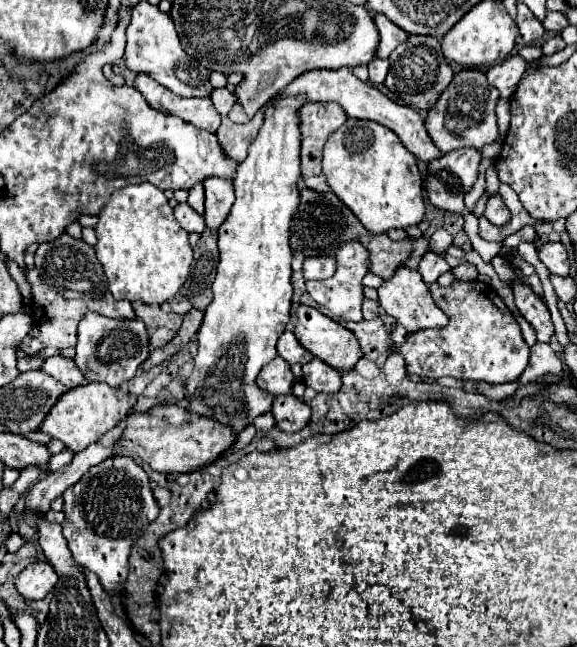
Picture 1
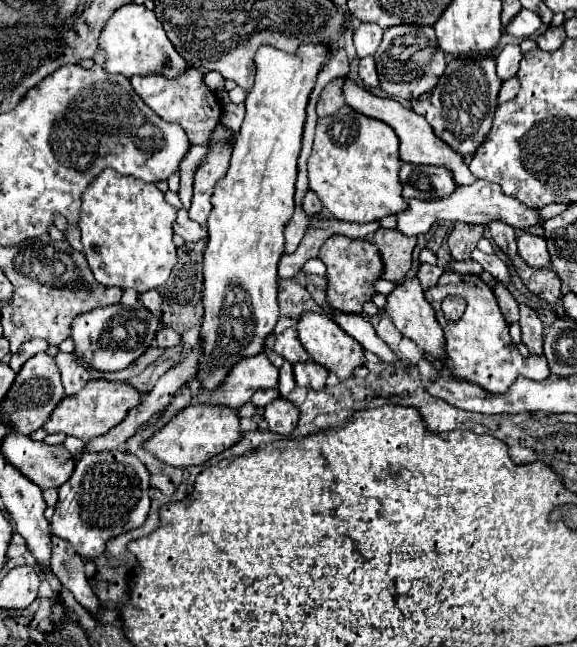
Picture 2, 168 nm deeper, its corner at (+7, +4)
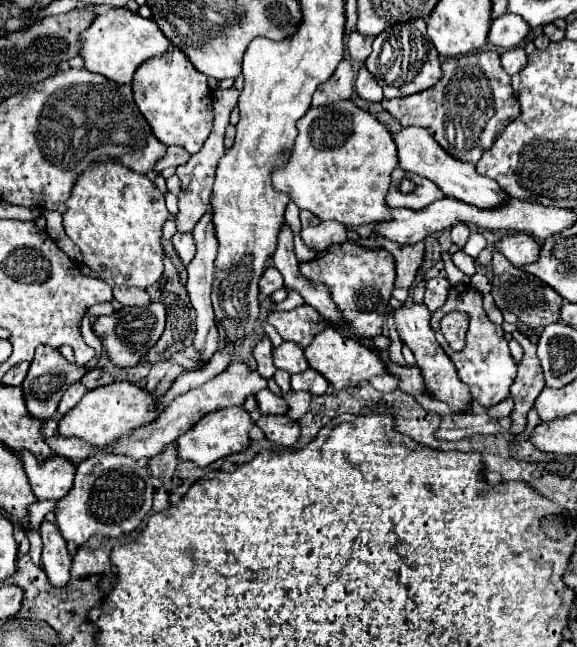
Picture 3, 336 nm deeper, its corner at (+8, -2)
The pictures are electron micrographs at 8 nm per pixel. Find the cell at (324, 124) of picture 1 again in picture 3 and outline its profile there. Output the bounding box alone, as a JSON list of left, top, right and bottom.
[313,61,355,107]

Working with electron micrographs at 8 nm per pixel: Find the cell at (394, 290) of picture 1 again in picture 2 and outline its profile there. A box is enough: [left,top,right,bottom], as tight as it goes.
[384,277,444,359]

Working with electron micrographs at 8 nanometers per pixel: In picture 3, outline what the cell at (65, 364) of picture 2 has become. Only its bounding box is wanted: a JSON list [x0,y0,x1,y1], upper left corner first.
[57,383,87,417]

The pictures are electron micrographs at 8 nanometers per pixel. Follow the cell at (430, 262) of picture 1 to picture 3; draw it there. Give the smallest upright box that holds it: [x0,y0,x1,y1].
[425,277,451,313]

